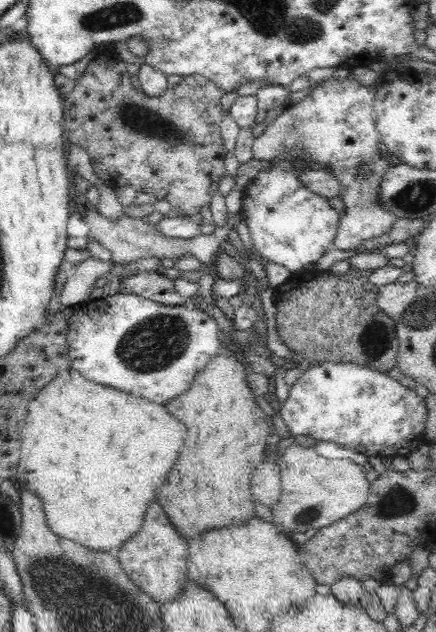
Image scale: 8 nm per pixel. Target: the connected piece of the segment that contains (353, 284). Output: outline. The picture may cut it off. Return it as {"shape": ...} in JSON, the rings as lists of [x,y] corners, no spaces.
{"shape":[[[305,269],[296,272],[273,291],[277,330],[279,337],[293,353],[300,353],[311,364],[324,362],[354,363],[386,374],[397,365],[399,352],[398,338],[392,318],[388,318],[376,306],[378,286],[369,278],[373,271],[352,271],[337,276],[330,272]]]}

